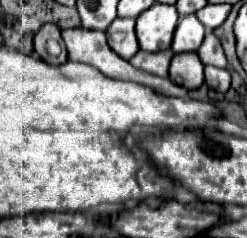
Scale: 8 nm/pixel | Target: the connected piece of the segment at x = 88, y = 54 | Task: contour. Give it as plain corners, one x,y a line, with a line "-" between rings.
76,27
76,29
62,29
62,39
66,43
68,49
68,59
70,61
78,61
78,63
86,63
96,67
98,71
102,71
104,75
112,77
112,79
124,79
124,81
134,81
140,85
150,87
152,91
166,95
166,97
184,97
188,91
176,83
172,83
170,79
164,77
156,77
152,73
144,73
140,69
134,69
126,59
120,59
106,43
106,31
98,31
98,29
84,29
84,27

